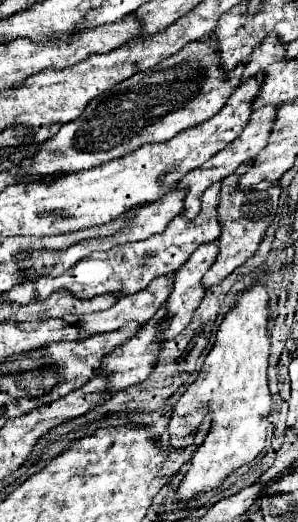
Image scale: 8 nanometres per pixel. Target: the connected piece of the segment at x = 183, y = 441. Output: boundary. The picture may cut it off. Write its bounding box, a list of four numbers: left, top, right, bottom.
[168,281,272,501]

